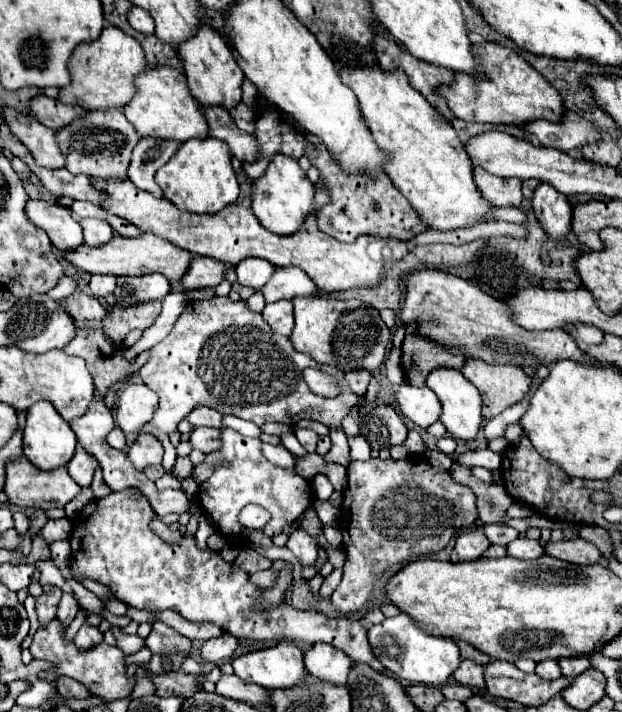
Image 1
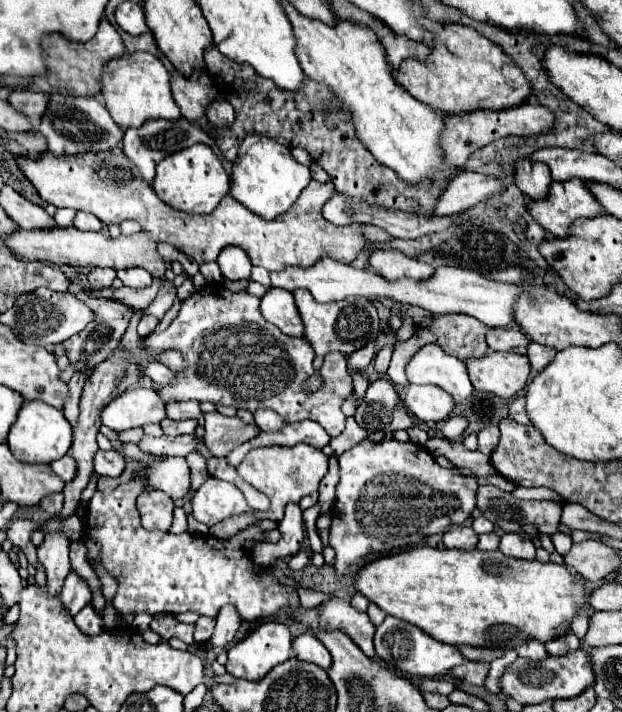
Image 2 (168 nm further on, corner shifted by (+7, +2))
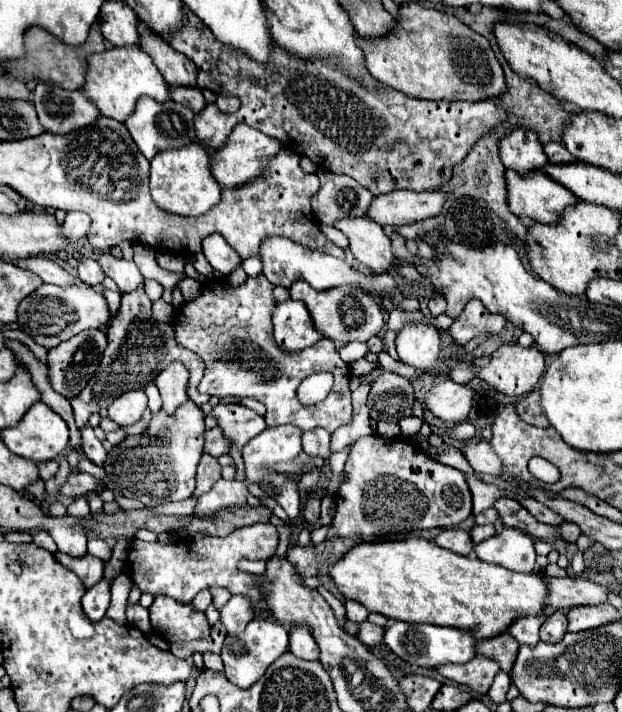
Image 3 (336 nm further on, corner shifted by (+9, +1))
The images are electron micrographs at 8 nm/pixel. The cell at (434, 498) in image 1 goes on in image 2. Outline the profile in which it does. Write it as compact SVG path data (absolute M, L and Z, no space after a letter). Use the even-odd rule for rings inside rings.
M362 440L360 444L356 444L354 448L346 450L342 456L338 456L338 462L340 462L340 482L336 486L336 504L334 504L334 510L332 510L332 526L330 526L330 546L336 550L336 578L342 580L346 576L346 570L362 560L362 558L368 558L372 554L376 556L390 556L390 554L398 554L398 552L404 552L412 546L418 546L424 538L432 536L432 534L438 534L438 532L446 532L448 528L452 528L454 524L462 524L476 508L476 488L478 488L478 480L474 476L458 476L454 474L452 470L448 468L442 468L436 458L424 448L424 446L416 446L412 442L396 442L396 440L384 440L382 444L370 444L368 440Z

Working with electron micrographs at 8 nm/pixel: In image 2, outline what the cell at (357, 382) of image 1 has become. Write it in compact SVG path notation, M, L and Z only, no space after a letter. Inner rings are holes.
M370 342L362 350L356 350L354 354L348 356L348 368L352 372L364 372L368 368L368 364L370 364L370 360L372 360L374 354L376 354L376 350L374 350L374 344Z

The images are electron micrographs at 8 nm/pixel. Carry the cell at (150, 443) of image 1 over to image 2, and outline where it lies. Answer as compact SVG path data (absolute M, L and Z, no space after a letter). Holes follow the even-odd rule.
M142 436L142 440L138 442L138 448L142 452L148 454L156 454L156 456L186 456L188 452L196 450L196 436Z

